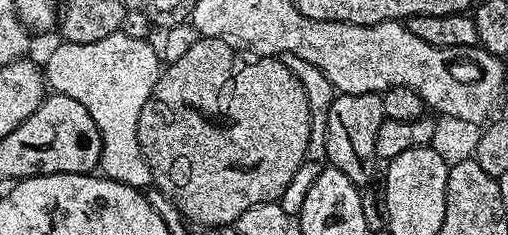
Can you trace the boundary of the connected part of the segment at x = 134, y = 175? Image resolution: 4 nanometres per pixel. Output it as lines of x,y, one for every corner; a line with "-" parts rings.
120,31
96,43
61,43
44,64
46,84
76,103
84,103
92,123
100,131
102,154
98,160
101,176
110,181
145,190
151,184
150,168
142,158
138,142
140,111
152,95
160,76
160,53
147,39
132,39

